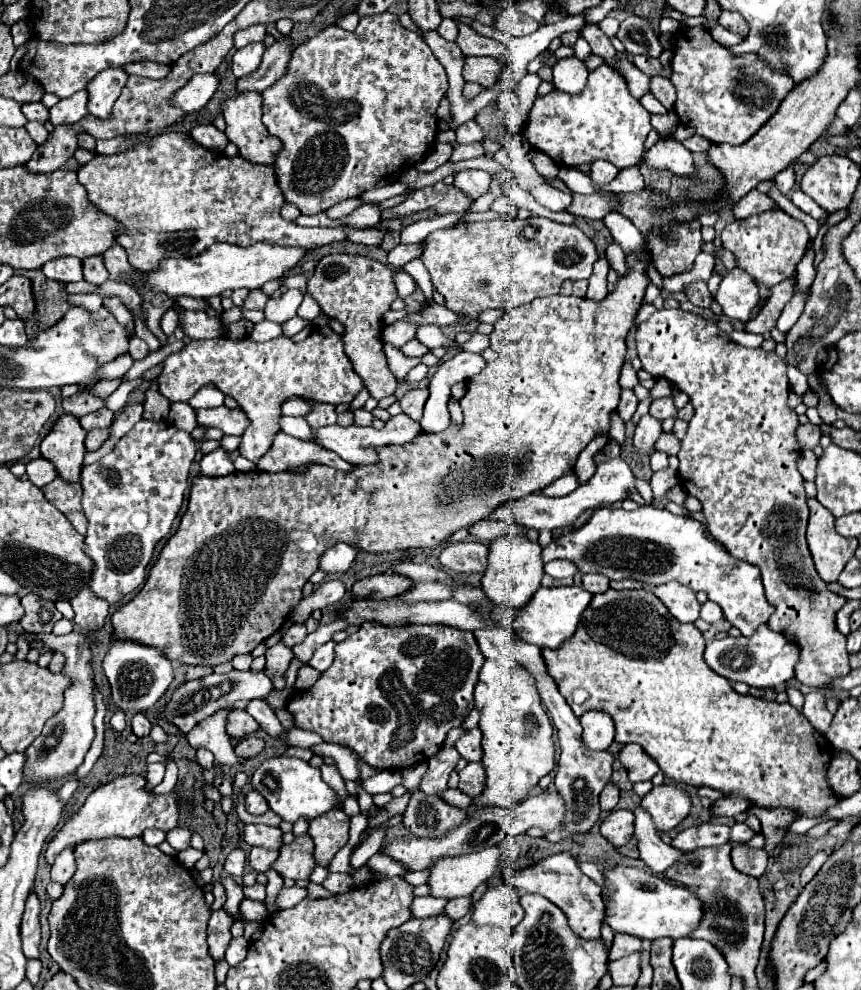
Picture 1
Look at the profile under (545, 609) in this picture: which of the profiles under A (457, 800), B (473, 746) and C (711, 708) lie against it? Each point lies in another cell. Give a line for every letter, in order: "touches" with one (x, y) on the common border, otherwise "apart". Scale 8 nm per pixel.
A: apart
B: apart
C: touches (576, 628)

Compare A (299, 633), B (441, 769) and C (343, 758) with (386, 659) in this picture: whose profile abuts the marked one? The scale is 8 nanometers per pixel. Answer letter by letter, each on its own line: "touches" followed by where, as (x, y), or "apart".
A: apart
B: touches (435, 753)
C: touches (337, 743)

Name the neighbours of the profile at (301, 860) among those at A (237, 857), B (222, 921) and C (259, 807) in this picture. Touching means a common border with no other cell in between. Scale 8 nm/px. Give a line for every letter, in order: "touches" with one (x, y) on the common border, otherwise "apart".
A: apart
B: apart
C: apart

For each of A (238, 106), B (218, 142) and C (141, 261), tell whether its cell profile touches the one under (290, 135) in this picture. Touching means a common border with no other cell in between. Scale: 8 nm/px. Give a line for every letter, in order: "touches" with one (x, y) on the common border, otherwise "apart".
A: touches (268, 130)
B: apart
C: touches (278, 184)

